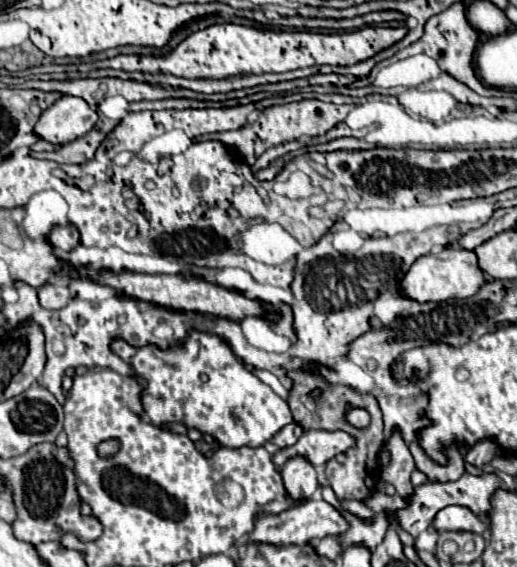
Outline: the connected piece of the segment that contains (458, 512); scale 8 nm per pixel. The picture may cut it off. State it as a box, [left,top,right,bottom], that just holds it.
[434,506,488,534]

